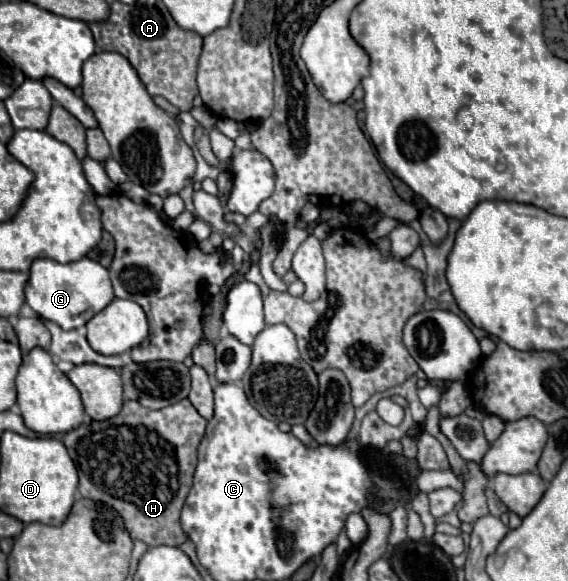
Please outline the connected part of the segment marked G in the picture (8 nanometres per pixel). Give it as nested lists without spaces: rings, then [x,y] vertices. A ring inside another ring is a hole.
[[[39,258],[31,264],[29,282],[25,286],[25,300],[31,306],[31,310],[43,318],[59,324],[65,330],[81,328],[85,326],[91,316],[83,316],[85,312],[101,312],[111,300],[115,298],[109,272],[99,262],[91,258],[81,258],[69,264],[59,264],[49,258]]]

